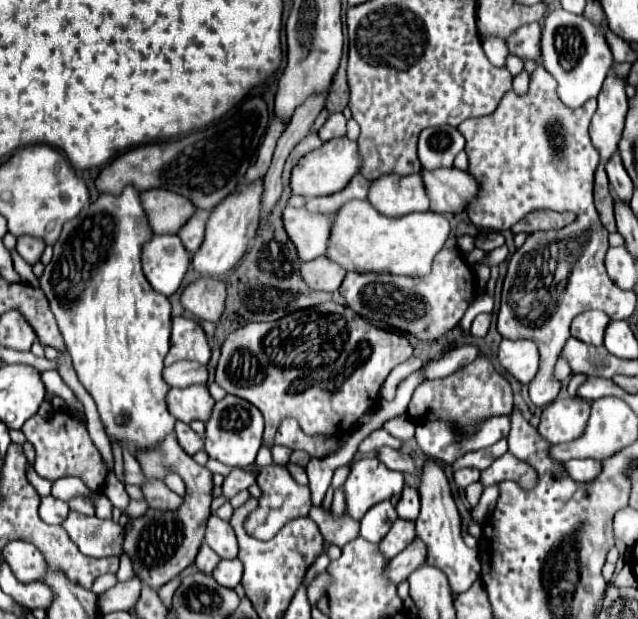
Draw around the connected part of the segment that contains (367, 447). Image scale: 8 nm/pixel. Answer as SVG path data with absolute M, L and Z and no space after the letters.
M378 429L378 431L372 431L372 433L358 445L358 453L368 455L368 453L372 453L376 447L380 447L380 445L390 445L390 447L396 447L396 449L398 449L400 445L404 445L404 441L392 437L386 429Z

